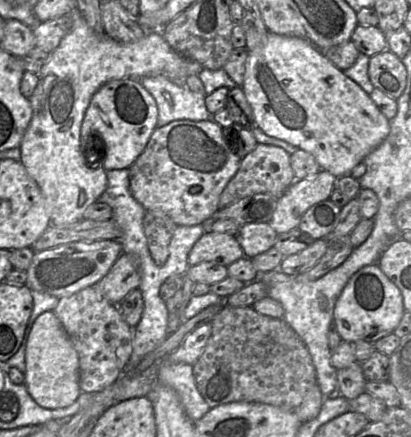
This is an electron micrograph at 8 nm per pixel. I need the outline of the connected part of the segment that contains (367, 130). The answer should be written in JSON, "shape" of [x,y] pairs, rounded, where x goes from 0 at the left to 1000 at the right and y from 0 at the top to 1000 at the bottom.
{"shape":[[[652,71],[635,101],[603,117],[586,201],[613,247],[620,288],[652,311],[691,320],[757,350],[781,389],[798,391],[820,407],[852,400],[949,302],[949,277],[905,231],[900,217],[793,133],[781,114],[735,87]]]}

